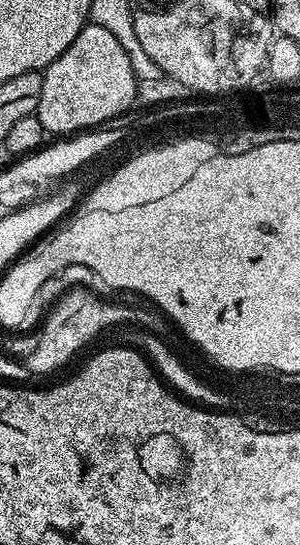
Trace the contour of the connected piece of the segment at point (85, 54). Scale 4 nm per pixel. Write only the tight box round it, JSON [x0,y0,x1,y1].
[37,24,141,136]

